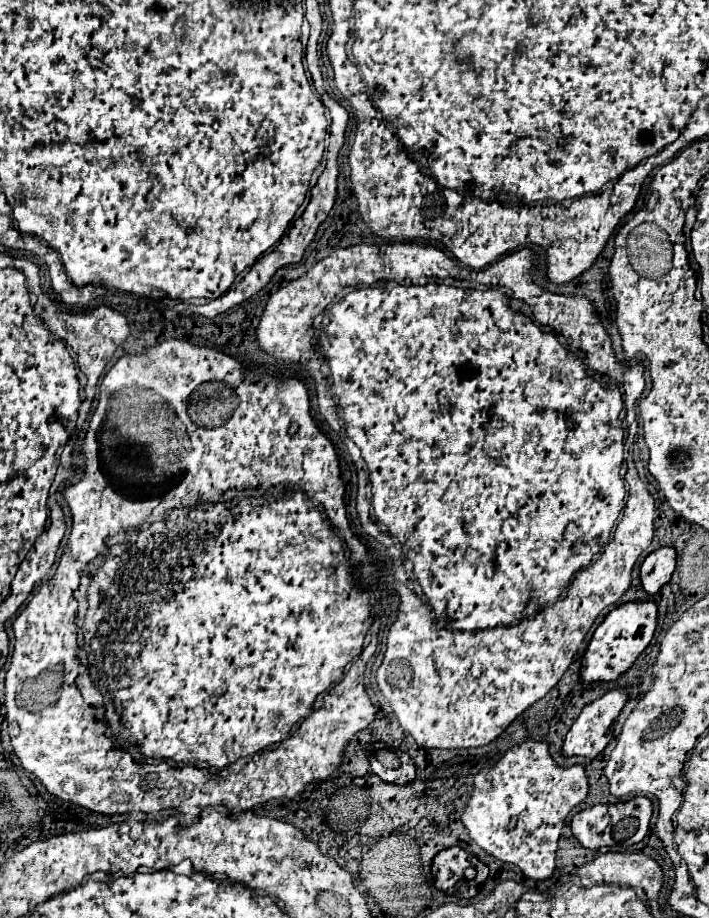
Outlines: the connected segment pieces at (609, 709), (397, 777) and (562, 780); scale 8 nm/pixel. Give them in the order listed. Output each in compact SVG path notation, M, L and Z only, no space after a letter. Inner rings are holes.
M613 689L601 699L587 705L563 743L563 757L589 757L595 759L611 741L611 727L627 701L627 689Z
M399 753L401 767L399 769L385 769L379 761L371 759L371 769L377 777L381 777L385 783L397 783L397 785L409 785L415 781L415 763L407 753Z
M523 741L493 767L477 773L463 825L469 837L489 855L517 865L527 879L545 881L555 871L555 851L565 817L587 797L587 791L589 783L583 765L563 769L549 755L545 741Z

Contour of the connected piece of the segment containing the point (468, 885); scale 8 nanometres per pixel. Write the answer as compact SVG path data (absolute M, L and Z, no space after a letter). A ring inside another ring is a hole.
M461 847L445 849L433 859L435 885L449 895L463 895L465 899L473 899L487 881L487 875L487 865Z

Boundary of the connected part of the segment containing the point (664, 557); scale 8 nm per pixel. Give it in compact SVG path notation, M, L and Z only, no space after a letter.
M663 547L647 555L639 571L641 587L645 589L647 595L655 595L671 579L675 569L675 555L677 553L673 547Z

